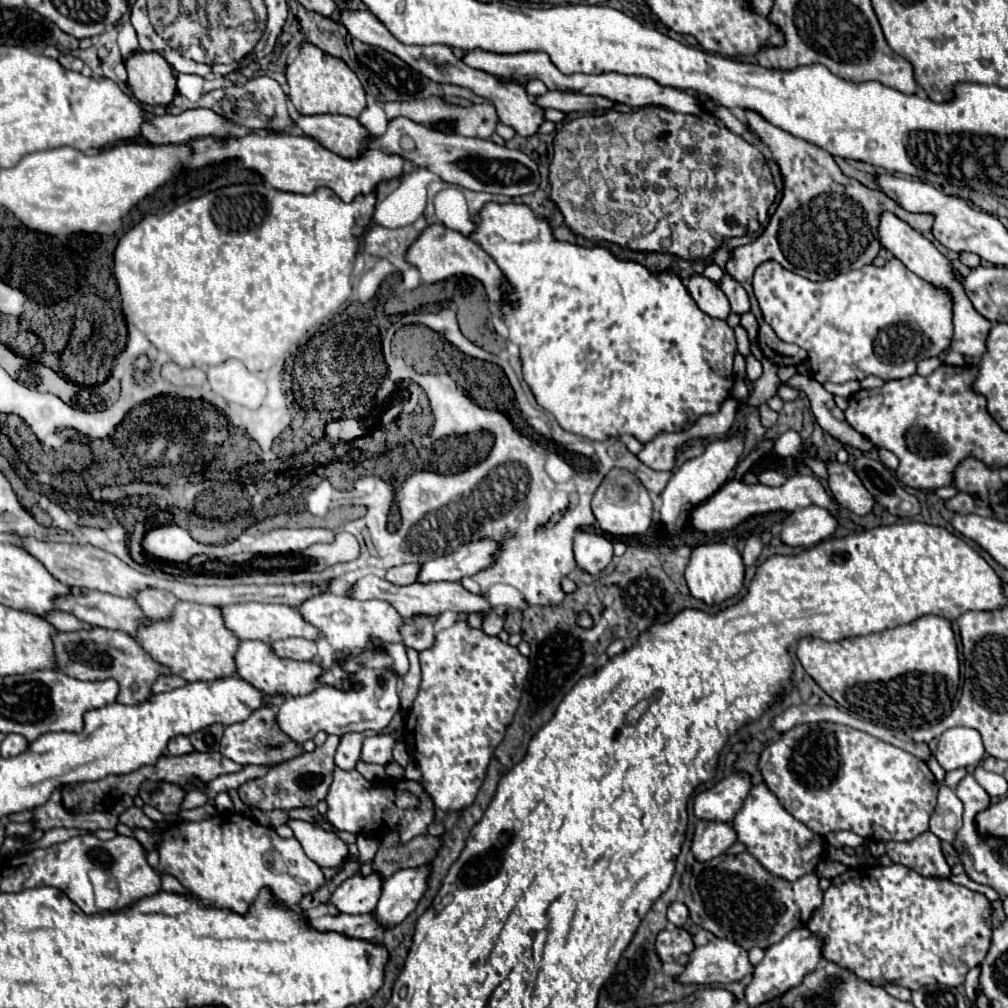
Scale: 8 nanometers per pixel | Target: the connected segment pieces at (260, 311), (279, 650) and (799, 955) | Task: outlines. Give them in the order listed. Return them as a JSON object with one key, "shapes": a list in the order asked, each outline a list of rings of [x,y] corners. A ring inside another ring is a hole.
{"shapes":[[[[230,185],[216,191],[210,191],[208,195],[202,195],[198,199],[190,199],[184,205],[174,207],[166,215],[148,215],[144,217],[136,227],[132,227],[120,241],[114,251],[114,275],[118,281],[120,297],[122,297],[122,311],[124,317],[134,323],[142,333],[146,333],[148,341],[168,353],[174,363],[180,367],[212,367],[220,365],[226,359],[238,359],[250,369],[252,373],[270,369],[280,357],[284,357],[292,345],[296,345],[310,329],[322,323],[328,315],[334,315],[342,303],[346,303],[352,295],[352,265],[358,251],[358,237],[366,231],[366,227],[372,223],[376,209],[376,191],[368,195],[358,195],[350,203],[344,203],[332,189],[320,187],[310,195],[298,195],[298,193],[284,193],[276,191],[268,185]]],[[[282,639],[270,645],[278,657],[290,657],[294,661],[312,661],[316,657],[316,643],[308,639]]],[[[806,927],[794,929],[780,943],[766,949],[766,957],[762,959],[760,965],[754,967],[752,981],[744,991],[744,1001],[750,1007],[758,1007],[766,1001],[772,1001],[774,997],[780,997],[782,993],[788,993],[794,985],[802,983],[806,973],[812,973],[818,967],[820,959],[822,959],[822,941],[816,935],[812,935]]]]}

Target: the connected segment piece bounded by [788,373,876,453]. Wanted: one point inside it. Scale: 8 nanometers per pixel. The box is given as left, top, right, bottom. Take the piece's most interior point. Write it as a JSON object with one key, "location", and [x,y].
{"location":[830,418]}

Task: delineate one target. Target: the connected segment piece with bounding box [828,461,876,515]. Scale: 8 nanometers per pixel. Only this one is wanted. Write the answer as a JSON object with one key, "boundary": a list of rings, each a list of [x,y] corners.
{"boundary":[[[838,461],[828,463],[828,483],[834,499],[848,511],[856,515],[868,515],[874,507],[874,497],[866,491],[866,487],[860,483],[858,475],[852,471],[850,465],[840,465]]]}

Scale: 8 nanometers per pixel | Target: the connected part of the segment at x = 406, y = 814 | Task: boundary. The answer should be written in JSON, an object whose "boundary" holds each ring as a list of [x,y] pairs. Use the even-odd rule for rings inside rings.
{"boundary":[[[336,767],[334,771],[334,781],[328,789],[326,795],[328,811],[326,817],[328,821],[338,829],[338,831],[350,831],[350,833],[362,833],[364,835],[374,835],[380,829],[390,831],[398,829],[400,831],[400,841],[408,843],[412,837],[426,833],[426,827],[434,821],[434,805],[428,793],[420,783],[402,779],[402,781],[386,781],[380,785],[366,781],[358,771],[342,771]],[[398,789],[398,795],[396,795]]]}

